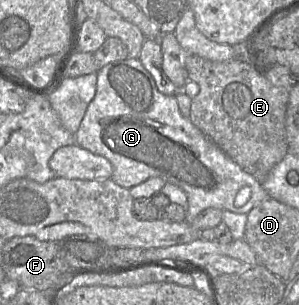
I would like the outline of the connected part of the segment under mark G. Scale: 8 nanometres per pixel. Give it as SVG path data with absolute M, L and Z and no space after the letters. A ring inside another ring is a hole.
M139 58L114 61L97 71L96 94L75 134L75 143L108 159L113 166L111 179L121 187L130 189L151 177L159 177L181 188L187 195L188 219L195 218L206 208L248 214L253 207L269 197L258 180L243 171L190 118L181 114L174 95L162 94L157 89L152 75Z

